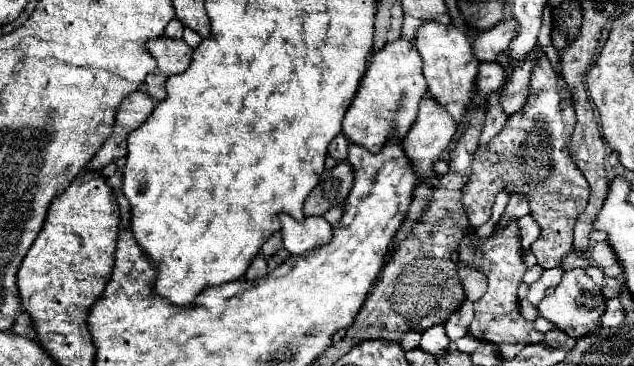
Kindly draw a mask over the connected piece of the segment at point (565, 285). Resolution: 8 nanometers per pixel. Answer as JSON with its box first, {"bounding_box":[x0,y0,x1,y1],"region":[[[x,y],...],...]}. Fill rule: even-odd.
{"bounding_box":[537,269,607,339],"region":[[[571,269],[571,271],[565,271],[555,293],[551,297],[545,297],[537,309],[541,317],[551,321],[555,327],[561,327],[561,331],[565,331],[569,337],[579,339],[599,327],[601,315],[605,313],[605,303],[607,299],[603,297],[601,289],[593,283],[593,279],[583,269]]]}

